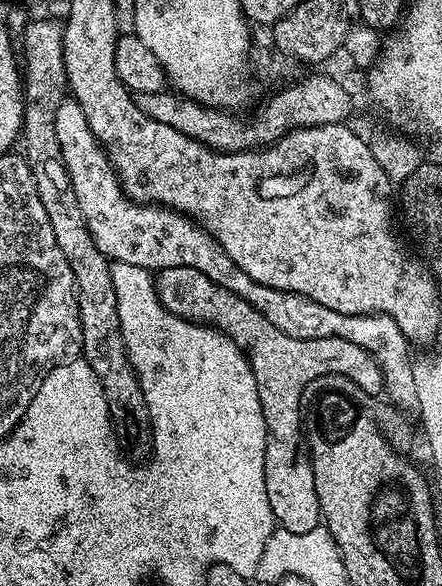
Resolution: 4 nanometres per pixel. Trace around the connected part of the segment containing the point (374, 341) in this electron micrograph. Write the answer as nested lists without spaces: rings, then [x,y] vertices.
[[[73,97],[66,98],[56,111],[56,141],[60,141],[62,160],[88,233],[92,233],[96,249],[100,249],[107,259],[124,265],[140,265],[151,273],[173,267],[200,269],[204,277],[228,289],[228,293],[244,297],[256,313],[264,313],[264,317],[268,317],[276,329],[284,329],[284,333],[295,335],[297,339],[340,337],[344,341],[352,341],[352,345],[360,345],[378,362],[389,402],[401,409],[417,408],[416,367],[413,362],[410,364],[409,355],[412,347],[404,337],[398,319],[387,315],[336,313],[336,309],[328,309],[320,305],[320,301],[312,301],[309,295],[260,285],[260,281],[252,281],[252,277],[248,277],[248,273],[244,273],[244,269],[240,269],[240,265],[236,265],[236,261],[232,261],[232,257],[228,257],[228,253],[224,253],[215,239],[190,216],[181,211],[171,211],[169,207],[135,203],[123,191],[106,150],[98,144],[92,129],[88,129],[84,109],[80,109]]]

